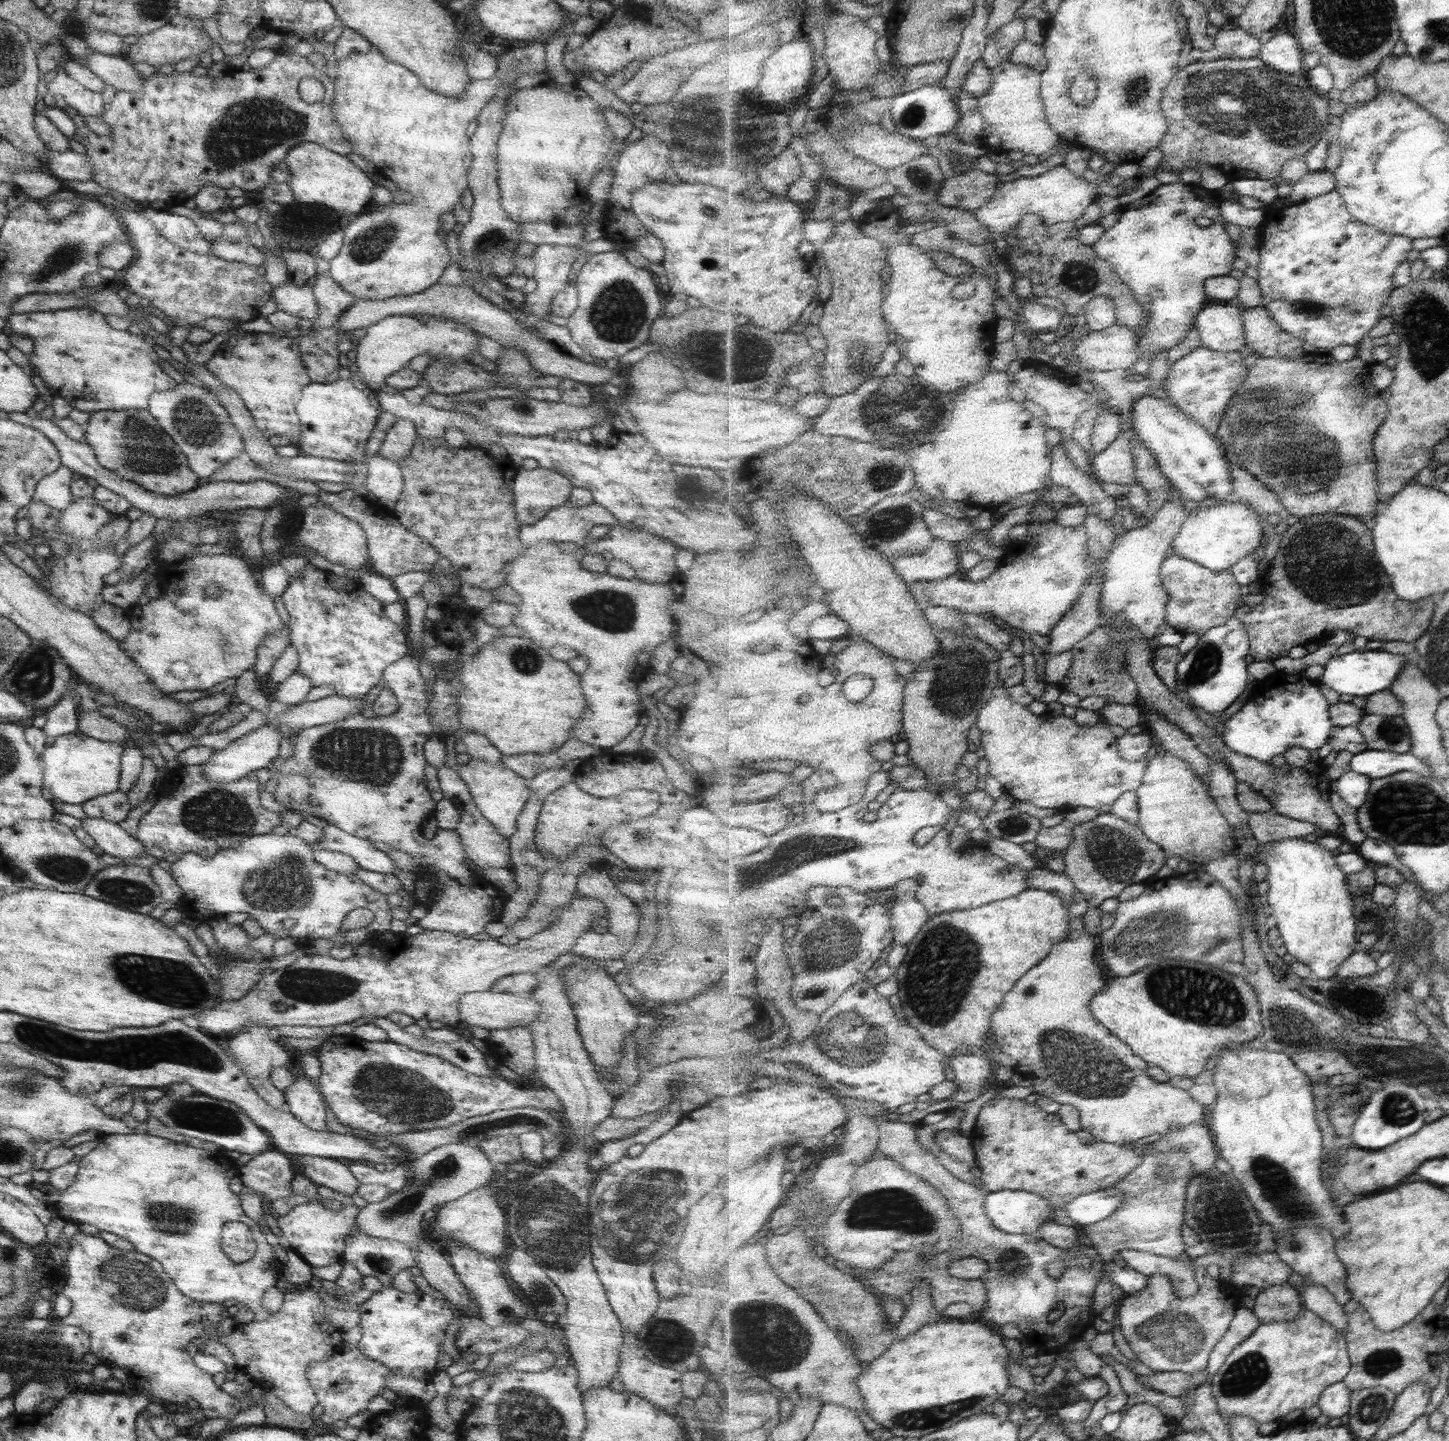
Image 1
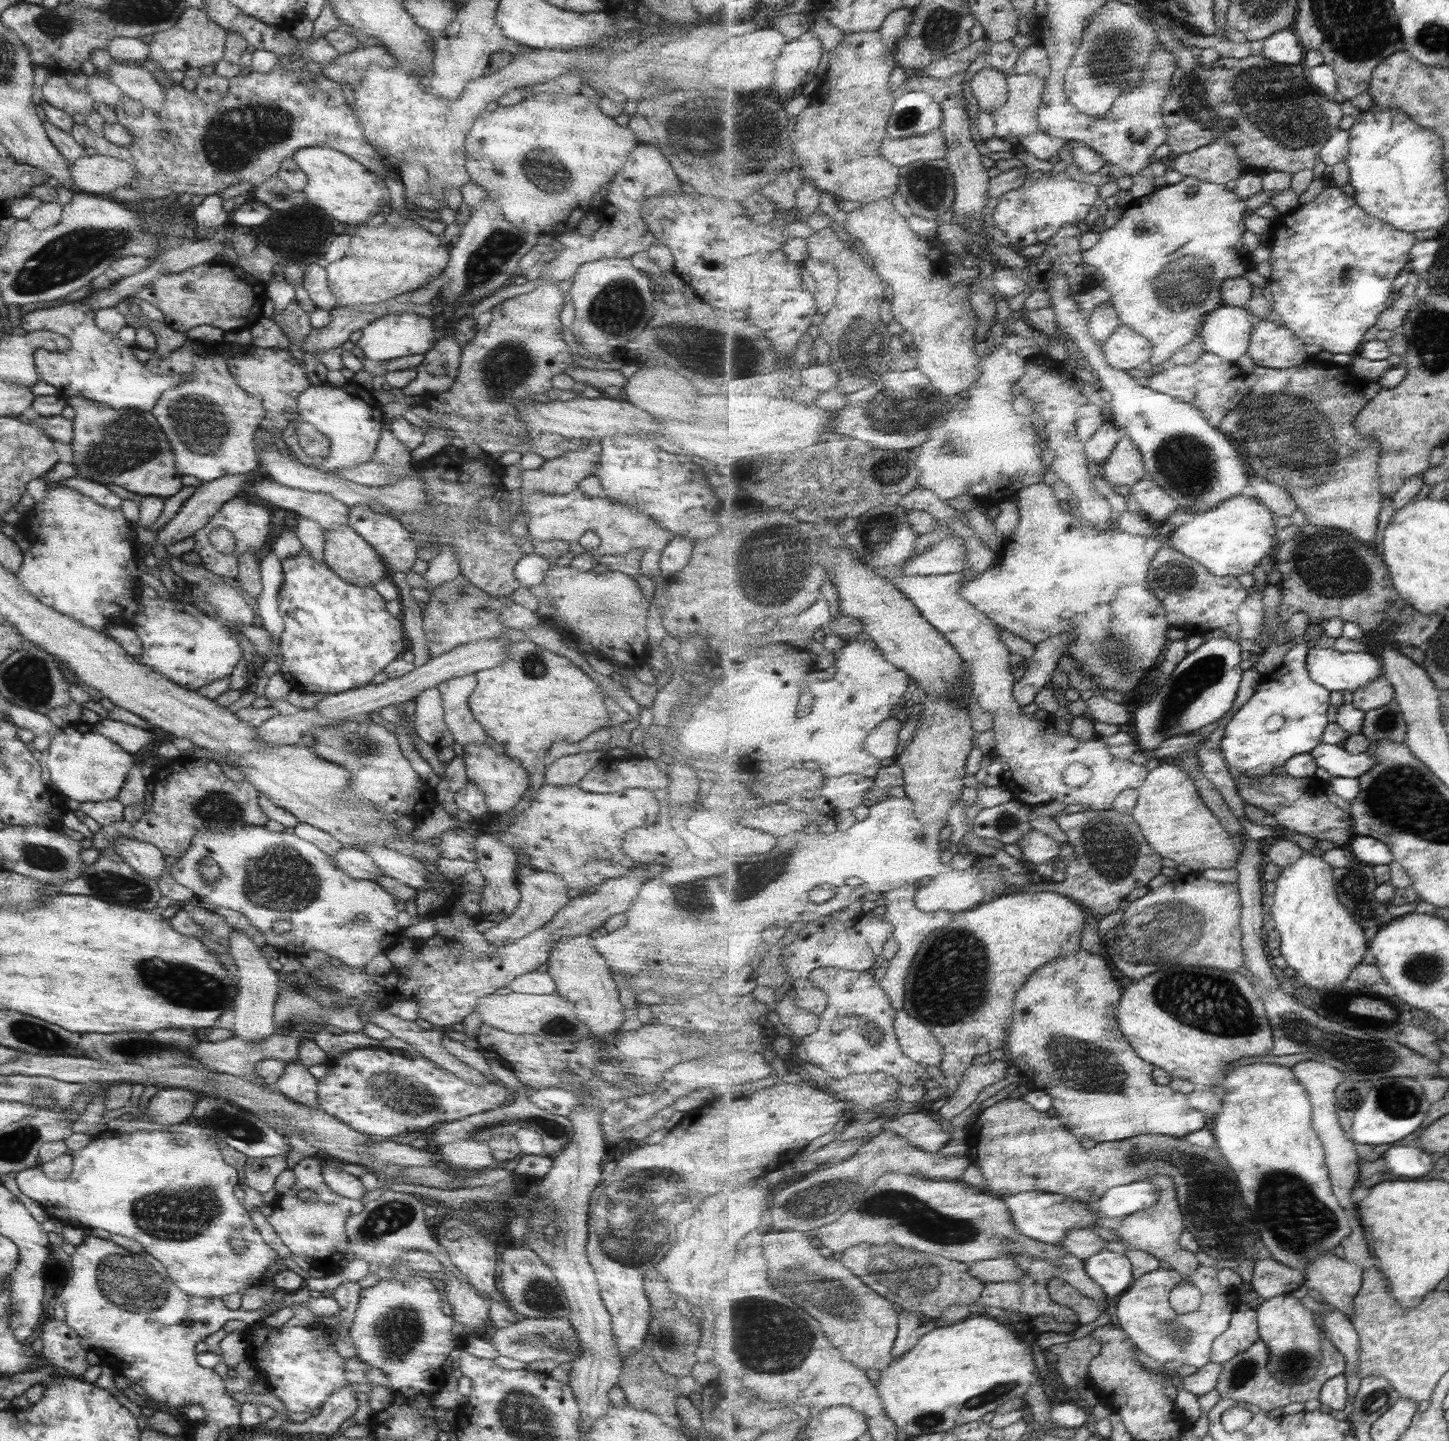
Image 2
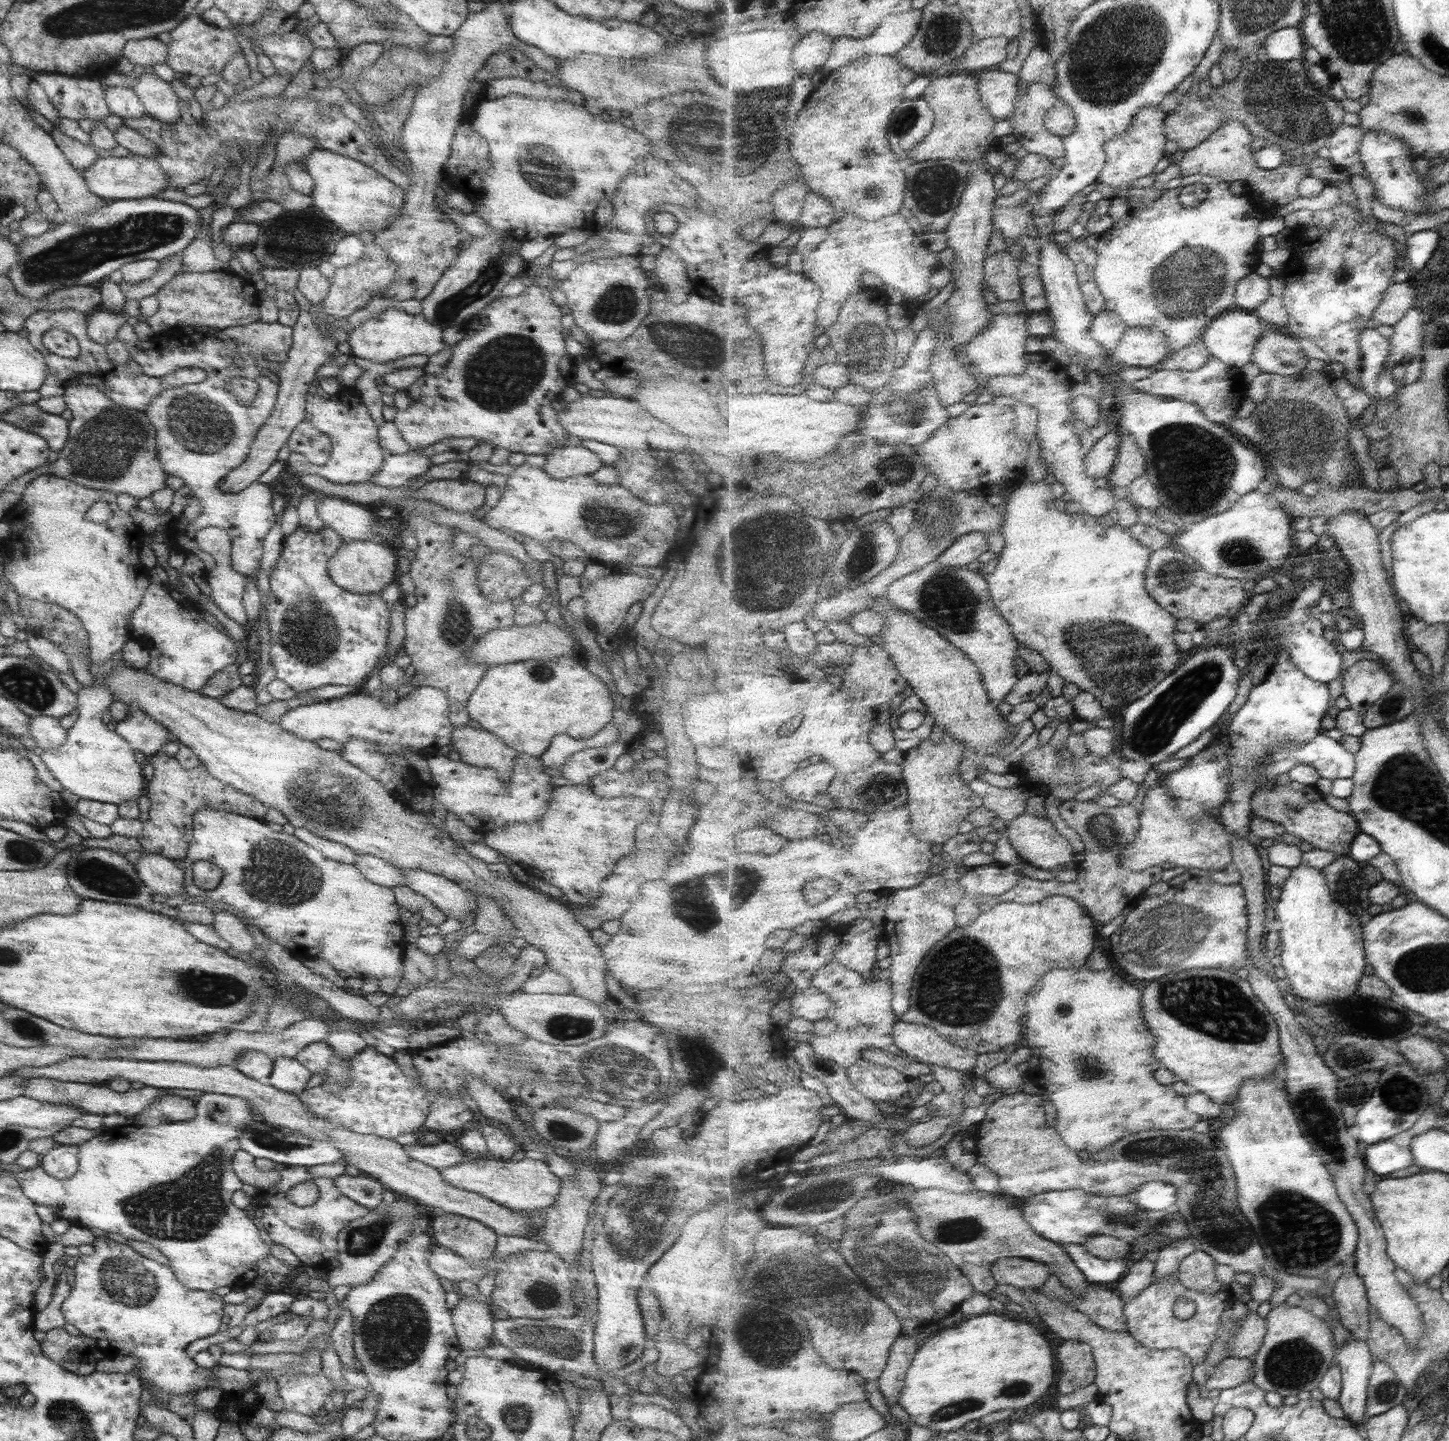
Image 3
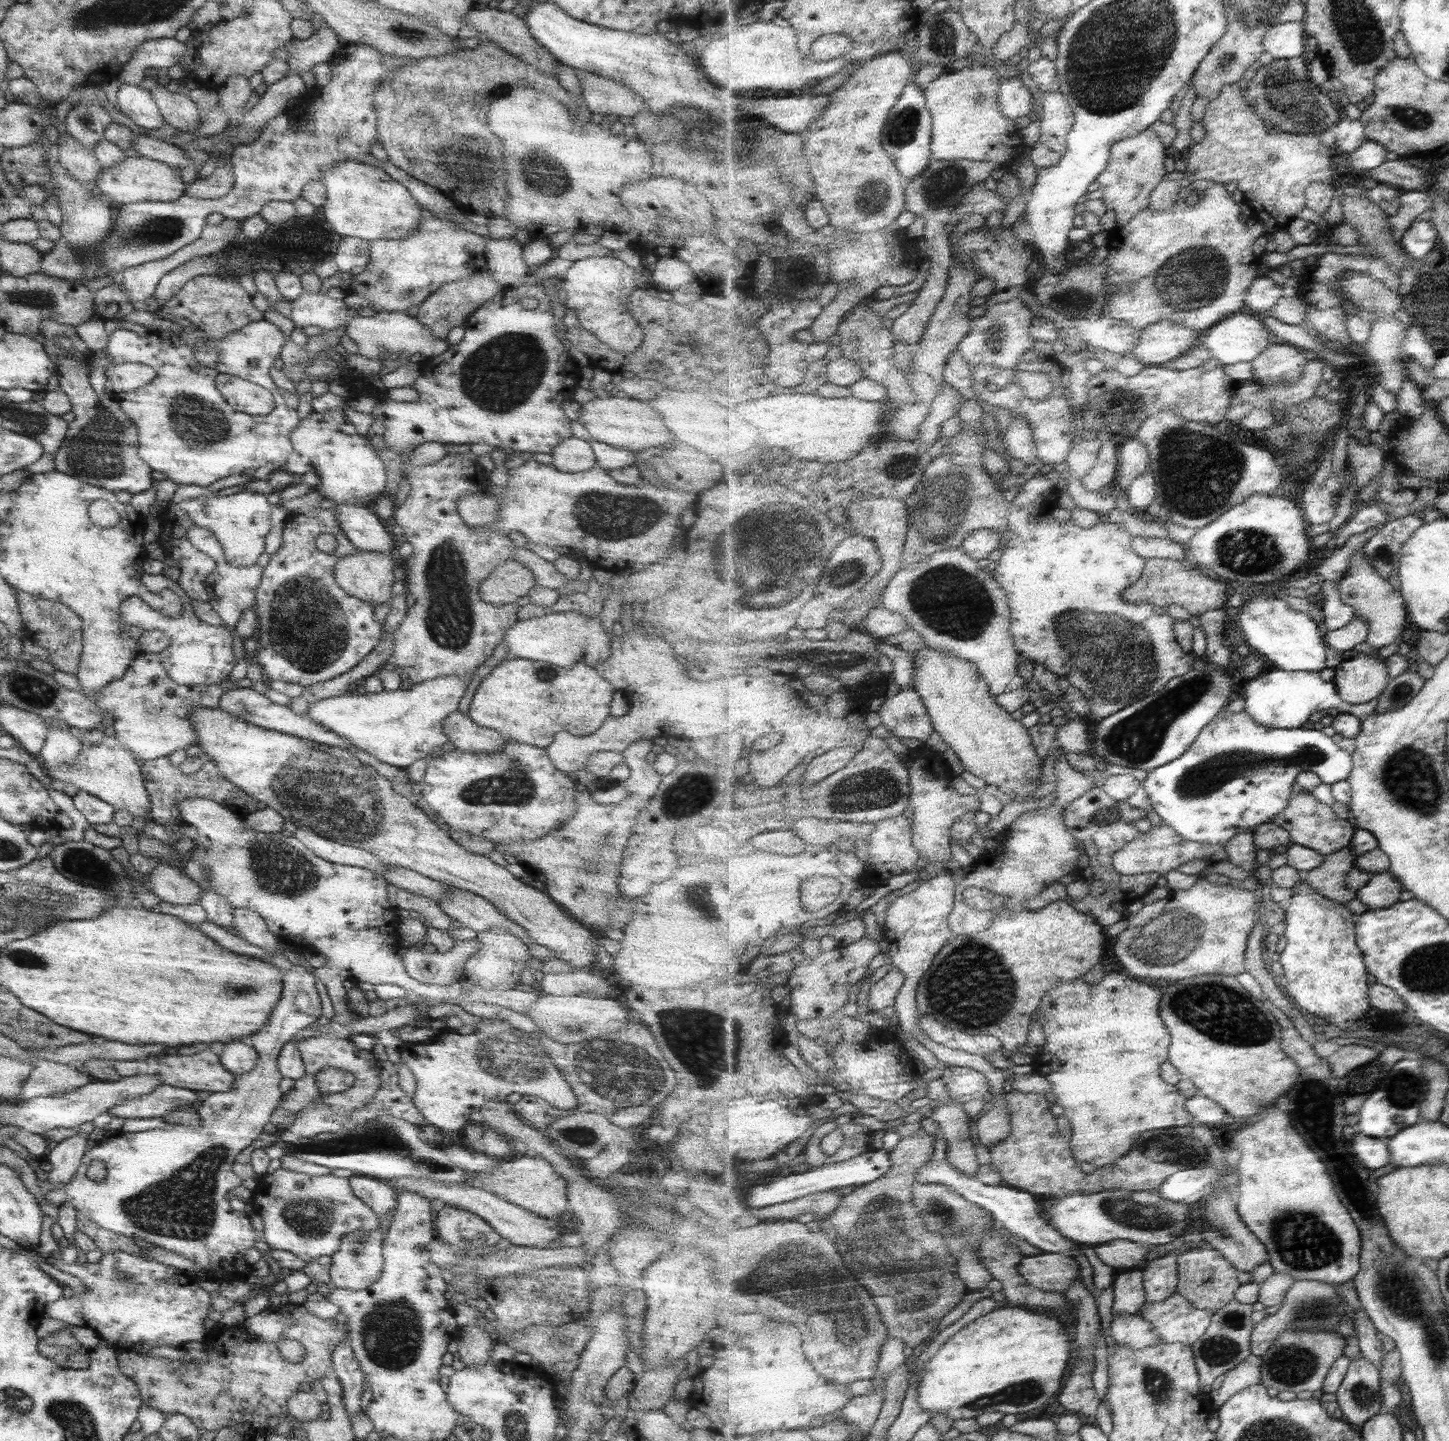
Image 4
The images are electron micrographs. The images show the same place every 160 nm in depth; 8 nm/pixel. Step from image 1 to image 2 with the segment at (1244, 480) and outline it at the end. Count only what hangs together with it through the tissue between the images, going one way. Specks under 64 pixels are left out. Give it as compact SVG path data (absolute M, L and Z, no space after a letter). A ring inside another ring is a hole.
M1255 474L1250 478L1249 485L1253 488L1253 497L1262 500L1276 516L1293 516L1299 509L1293 495L1277 483L1263 480L1263 477Z

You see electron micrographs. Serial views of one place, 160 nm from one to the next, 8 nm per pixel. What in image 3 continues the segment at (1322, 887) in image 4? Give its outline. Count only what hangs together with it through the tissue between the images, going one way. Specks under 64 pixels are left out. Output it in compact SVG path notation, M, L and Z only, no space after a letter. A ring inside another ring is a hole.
M1348 855L1340 857L1323 871L1332 889L1332 897L1343 904L1352 914L1362 919L1368 918L1369 908L1373 906L1369 899L1370 884L1363 875L1364 864Z

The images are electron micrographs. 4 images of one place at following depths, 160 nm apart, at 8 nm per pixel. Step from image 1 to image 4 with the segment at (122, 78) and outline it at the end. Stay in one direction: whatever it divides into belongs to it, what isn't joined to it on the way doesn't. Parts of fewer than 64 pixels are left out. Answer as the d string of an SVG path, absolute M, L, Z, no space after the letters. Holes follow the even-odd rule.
M161 85L148 92L165 124L181 132L192 133L197 129L200 124L200 110L185 93L168 92L165 86Z

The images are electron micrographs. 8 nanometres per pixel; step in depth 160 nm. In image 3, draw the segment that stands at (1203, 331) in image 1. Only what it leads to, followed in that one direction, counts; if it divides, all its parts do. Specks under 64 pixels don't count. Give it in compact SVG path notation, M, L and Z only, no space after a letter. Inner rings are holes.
M1233 309L1208 325L1201 337L1210 354L1231 367L1240 368L1252 363L1257 344L1267 334L1281 331L1280 326L1264 322L1255 312Z

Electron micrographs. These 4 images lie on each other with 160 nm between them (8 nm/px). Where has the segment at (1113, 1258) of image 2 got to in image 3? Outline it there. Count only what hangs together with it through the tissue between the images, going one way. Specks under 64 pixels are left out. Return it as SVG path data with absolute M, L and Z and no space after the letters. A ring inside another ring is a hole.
M1065 1244L1067 1255L1071 1256L1075 1265L1087 1276L1091 1284L1113 1284L1125 1278L1128 1268L1132 1264L1129 1259L1102 1260L1093 1256L1085 1246L1081 1244Z

